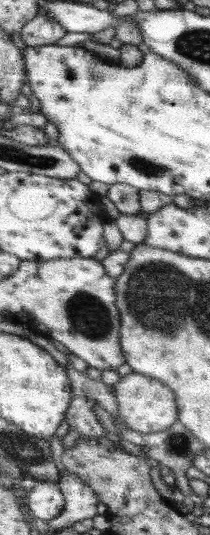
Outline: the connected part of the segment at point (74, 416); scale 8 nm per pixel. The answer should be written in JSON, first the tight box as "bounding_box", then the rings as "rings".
{"bounding_box":[68,396,109,440],"rings":[[[77,396],[72,409],[68,412],[68,424],[75,428],[80,436],[89,436],[91,440],[109,436],[109,430],[101,424],[97,416],[99,402],[89,396]]]}

